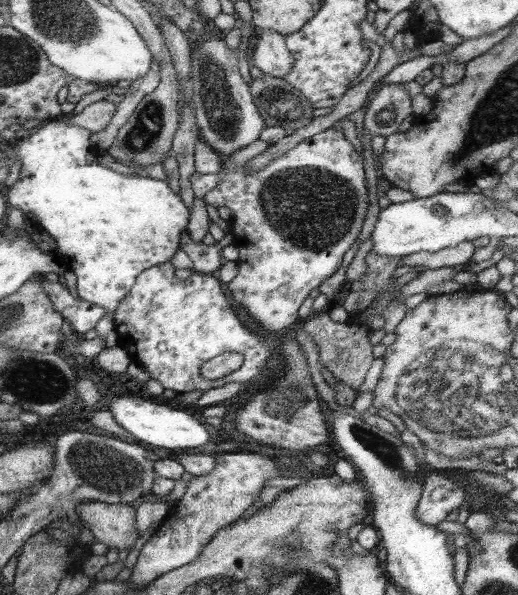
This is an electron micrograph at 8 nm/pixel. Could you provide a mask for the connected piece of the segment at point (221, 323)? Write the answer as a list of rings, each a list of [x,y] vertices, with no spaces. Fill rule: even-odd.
[[[162,263],[162,265],[156,265],[154,269],[146,269],[146,273],[142,273],[134,287],[130,289],[130,293],[122,299],[122,303],[114,309],[114,311],[106,311],[98,305],[92,305],[90,301],[82,301],[80,297],[72,297],[66,289],[64,283],[50,283],[46,281],[44,277],[32,277],[32,281],[42,281],[42,287],[46,291],[46,295],[50,297],[54,309],[70,323],[72,327],[72,333],[76,333],[78,337],[82,337],[88,329],[94,329],[100,325],[102,319],[106,317],[112,317],[112,325],[116,329],[116,335],[120,337],[118,345],[122,349],[128,351],[130,359],[138,365],[142,365],[148,373],[150,373],[150,379],[156,379],[164,389],[170,389],[170,391],[208,391],[208,389],[214,389],[214,387],[222,387],[224,383],[230,383],[230,381],[250,381],[256,373],[260,373],[260,367],[266,367],[264,363],[274,355],[276,347],[278,347],[278,337],[274,335],[258,335],[254,331],[250,331],[248,327],[244,327],[240,323],[240,319],[236,317],[234,309],[230,309],[230,301],[228,297],[224,295],[222,291],[222,283],[216,275],[200,275],[200,273],[190,273],[190,277],[186,277],[184,281],[182,279],[176,279],[174,277],[174,267],[168,265],[168,263]],[[224,351],[234,351],[234,353],[240,353],[244,355],[244,363],[240,369],[232,371],[230,375],[224,375],[222,379],[204,379],[200,375],[200,365]]]

